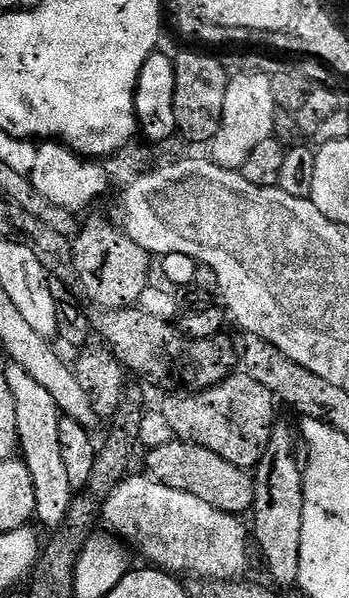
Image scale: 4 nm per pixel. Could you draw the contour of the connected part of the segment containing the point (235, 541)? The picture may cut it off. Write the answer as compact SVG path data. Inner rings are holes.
M129 476L109 496L103 508L103 518L110 529L124 543L136 546L152 567L166 570L176 576L183 573L196 574L202 580L217 582L233 582L244 577L243 574L251 566L251 538L247 535L247 526L242 517L230 514L225 510L218 510L213 504L201 500L201 496L193 496L189 492L181 492L177 488L169 488L165 484L155 481L150 476L135 478Z

